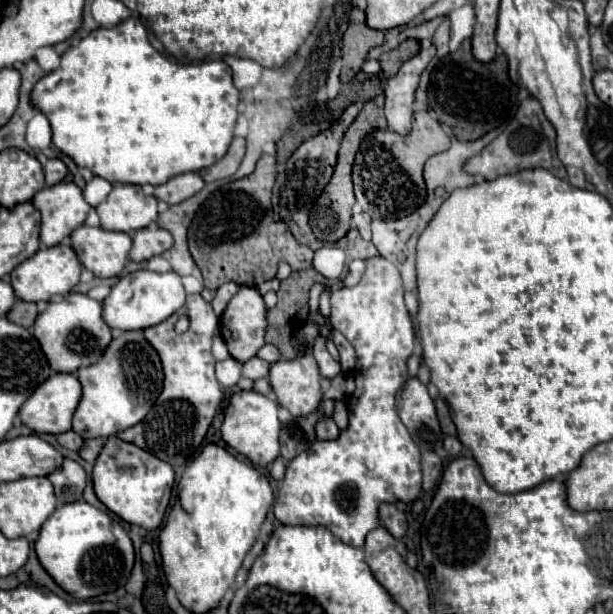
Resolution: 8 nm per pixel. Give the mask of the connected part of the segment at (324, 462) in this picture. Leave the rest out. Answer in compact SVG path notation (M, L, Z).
M384 257L366 261L366 273L352 289L338 289L330 297L332 329L340 331L356 349L358 363L352 369L356 391L350 397L350 427L340 433L338 441L316 441L308 453L294 457L278 487L274 515L282 525L322 525L340 537L346 545L364 547L366 535L378 525L378 507L388 501L412 503L422 492L421 453L408 429L394 409L394 397L408 379L406 361L414 349L414 331L404 307L402 279L394 263Z

